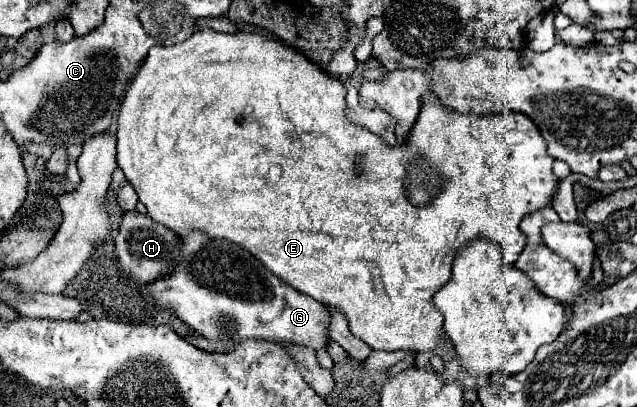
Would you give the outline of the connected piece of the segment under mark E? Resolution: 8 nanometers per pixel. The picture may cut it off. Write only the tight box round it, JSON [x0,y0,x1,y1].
[117,27,559,351]

